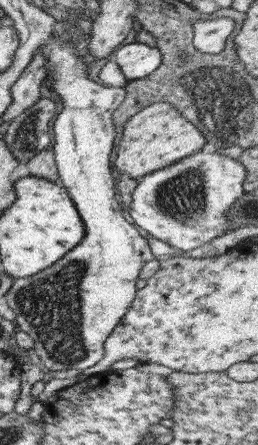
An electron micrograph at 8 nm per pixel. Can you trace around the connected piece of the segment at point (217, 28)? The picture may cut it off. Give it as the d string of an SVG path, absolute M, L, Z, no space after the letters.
M231 17L195 19L192 24L192 46L205 54L222 54L231 30L233 30Z

